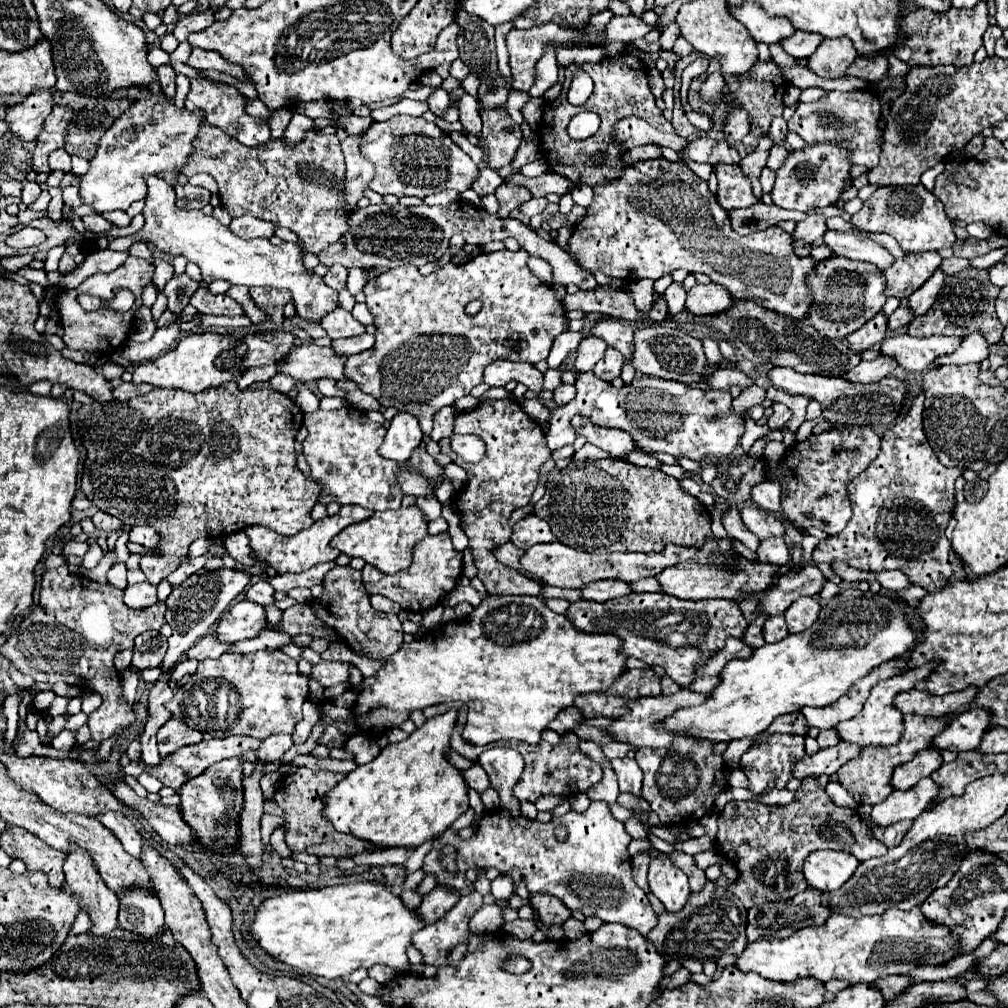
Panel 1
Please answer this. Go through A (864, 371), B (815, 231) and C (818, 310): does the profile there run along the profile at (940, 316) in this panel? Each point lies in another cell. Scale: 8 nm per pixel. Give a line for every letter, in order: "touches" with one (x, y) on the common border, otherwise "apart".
A: apart
B: apart
C: apart

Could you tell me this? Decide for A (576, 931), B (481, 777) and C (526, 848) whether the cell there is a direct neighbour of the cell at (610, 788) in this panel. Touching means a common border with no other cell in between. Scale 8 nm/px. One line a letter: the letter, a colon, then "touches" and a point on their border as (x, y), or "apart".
A: apart
B: apart
C: touches (601, 800)

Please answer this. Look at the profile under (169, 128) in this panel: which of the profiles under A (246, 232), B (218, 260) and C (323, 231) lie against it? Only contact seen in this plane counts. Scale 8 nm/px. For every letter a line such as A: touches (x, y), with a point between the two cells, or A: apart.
A: apart
B: touches (147, 184)
C: touches (195, 148)

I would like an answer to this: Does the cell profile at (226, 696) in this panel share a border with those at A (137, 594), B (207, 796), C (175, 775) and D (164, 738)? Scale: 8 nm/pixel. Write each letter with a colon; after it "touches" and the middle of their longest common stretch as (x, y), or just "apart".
A: apart
B: apart
C: touches (234, 735)
D: touches (188, 725)

